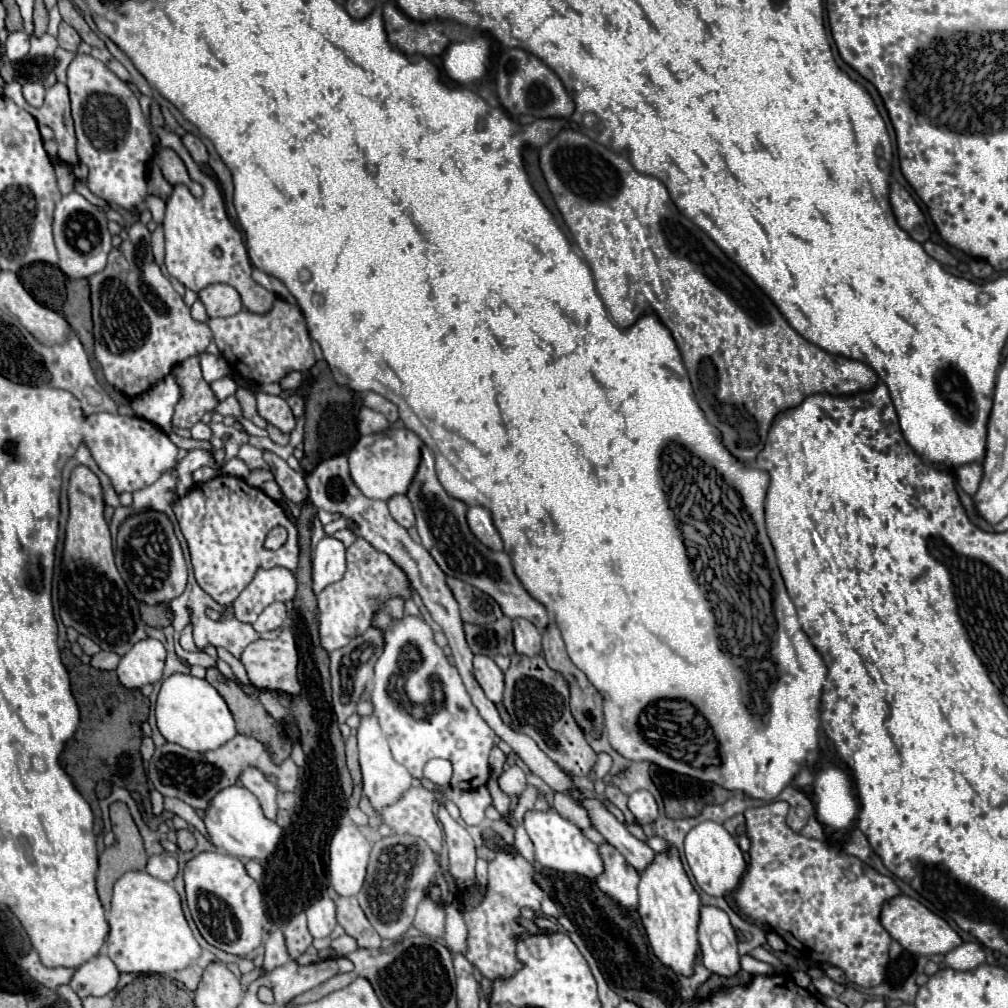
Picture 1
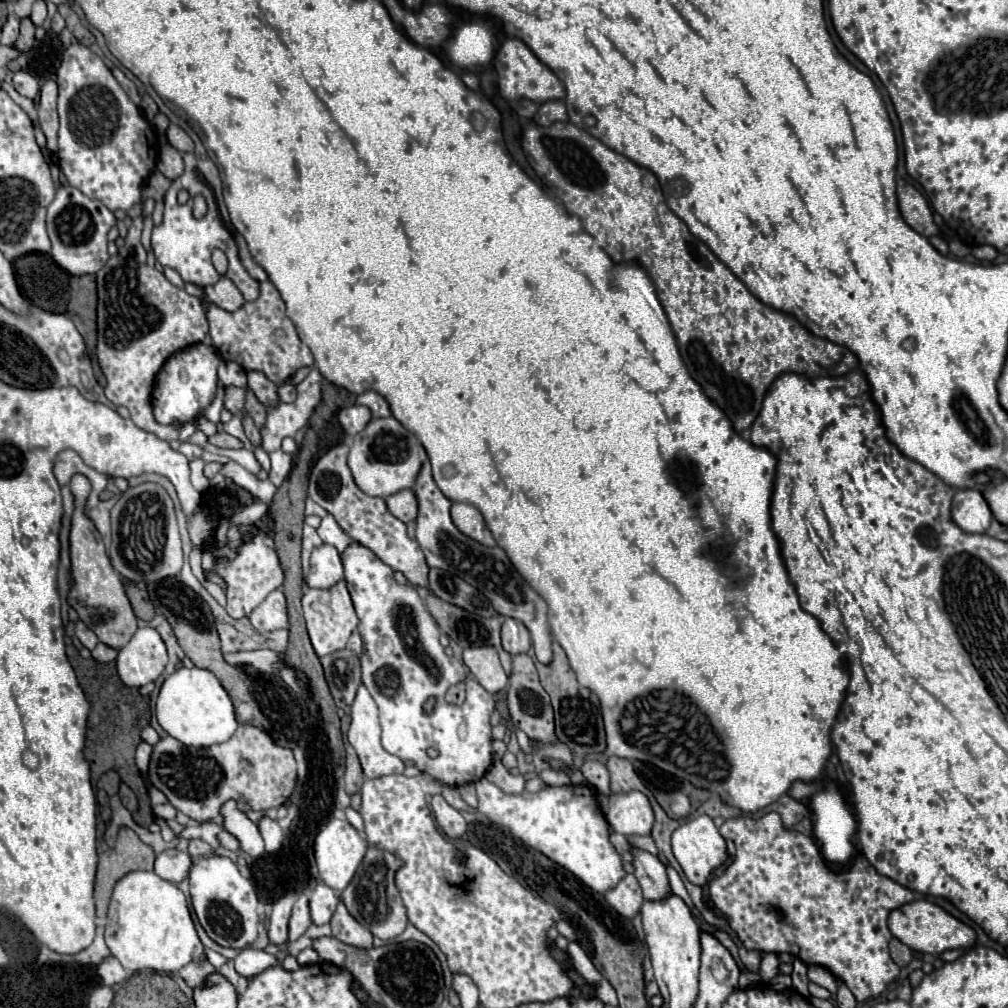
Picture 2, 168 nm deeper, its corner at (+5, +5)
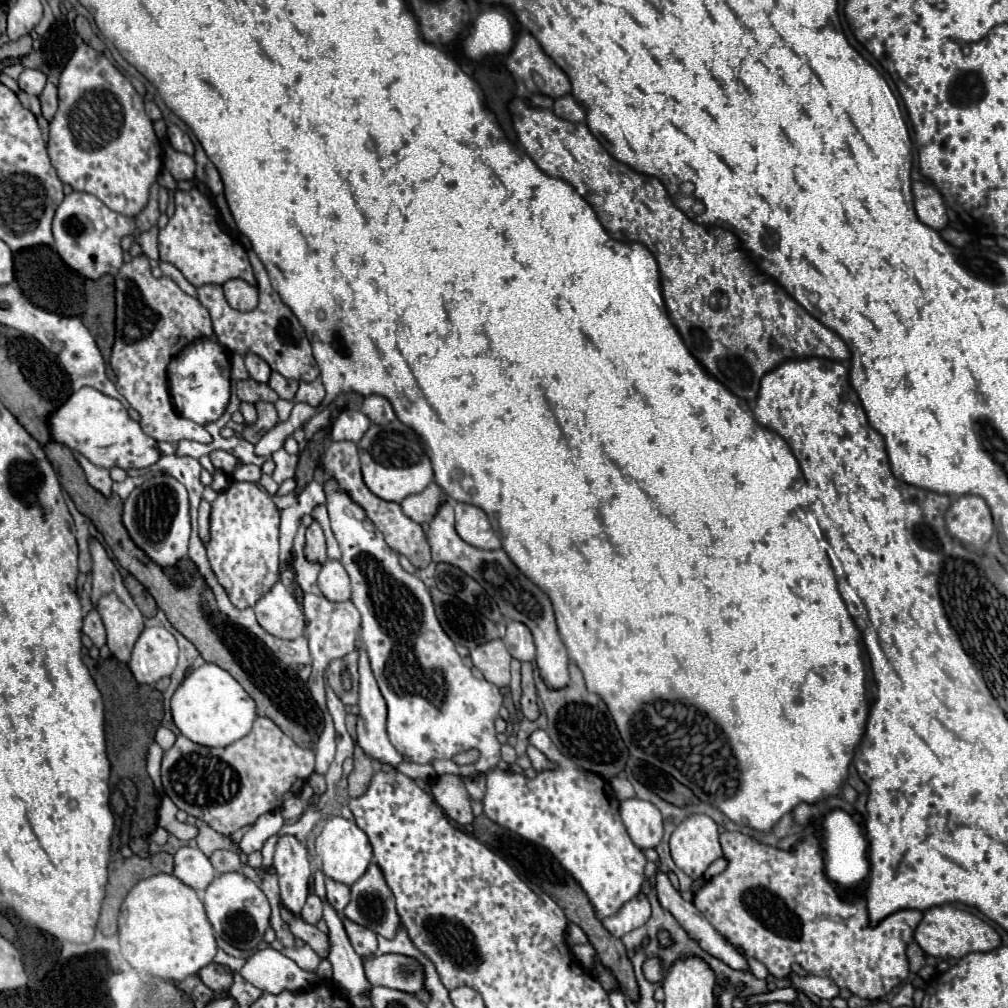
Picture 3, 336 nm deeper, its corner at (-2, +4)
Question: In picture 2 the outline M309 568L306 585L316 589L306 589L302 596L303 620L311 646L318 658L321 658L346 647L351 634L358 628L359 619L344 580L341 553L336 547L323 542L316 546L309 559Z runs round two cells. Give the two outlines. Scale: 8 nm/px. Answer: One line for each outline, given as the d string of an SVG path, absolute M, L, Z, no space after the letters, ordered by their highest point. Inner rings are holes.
M322 542L320 546L316 546L309 559L309 568L306 579L308 587L327 589L344 580L341 553L334 545Z
M346 580L338 581L338 584L327 589L306 589L301 604L307 636L310 636L311 646L318 658L344 649L351 634L359 625Z

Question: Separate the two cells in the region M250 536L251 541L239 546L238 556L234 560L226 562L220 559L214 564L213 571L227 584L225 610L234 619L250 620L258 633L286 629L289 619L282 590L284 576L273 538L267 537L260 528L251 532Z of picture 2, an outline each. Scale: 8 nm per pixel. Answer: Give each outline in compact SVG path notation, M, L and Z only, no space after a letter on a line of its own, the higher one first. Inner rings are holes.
M260 528L251 532L250 536L251 541L239 546L238 556L234 560L226 562L220 559L213 567L213 571L227 584L225 610L237 620L248 618L269 593L283 588L283 570L273 538L267 537Z
M275 589L247 618L258 633L286 629L289 626L287 602L282 589Z

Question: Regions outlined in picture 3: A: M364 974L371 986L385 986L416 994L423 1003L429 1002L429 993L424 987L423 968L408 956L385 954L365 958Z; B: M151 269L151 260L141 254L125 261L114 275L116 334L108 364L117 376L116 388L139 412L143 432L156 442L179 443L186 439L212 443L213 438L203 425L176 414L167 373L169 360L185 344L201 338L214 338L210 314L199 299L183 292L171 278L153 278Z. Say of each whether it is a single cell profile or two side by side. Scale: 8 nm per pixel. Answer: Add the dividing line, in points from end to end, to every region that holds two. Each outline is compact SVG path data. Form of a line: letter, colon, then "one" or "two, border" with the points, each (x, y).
A: one
B: one

